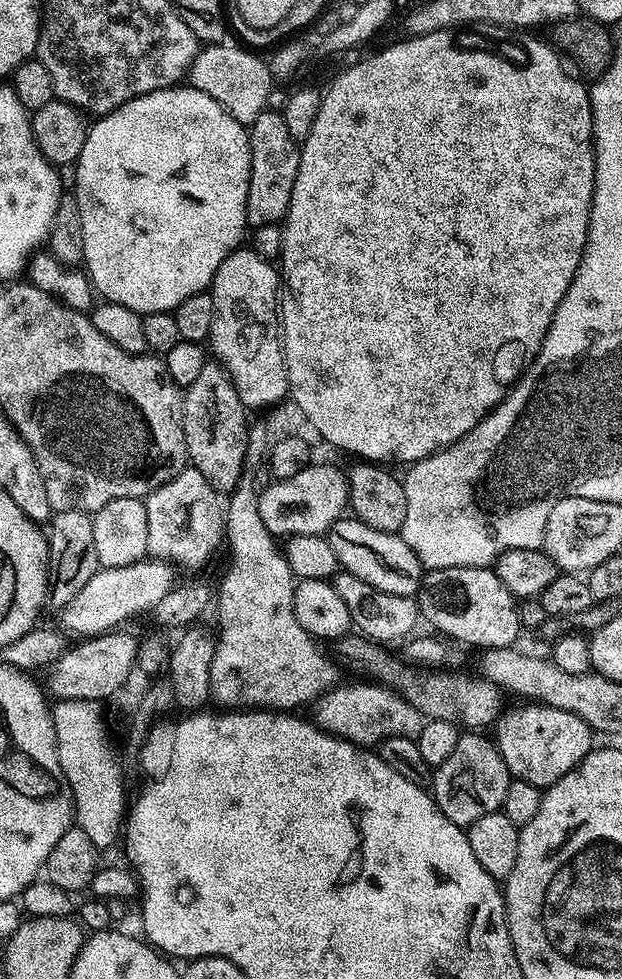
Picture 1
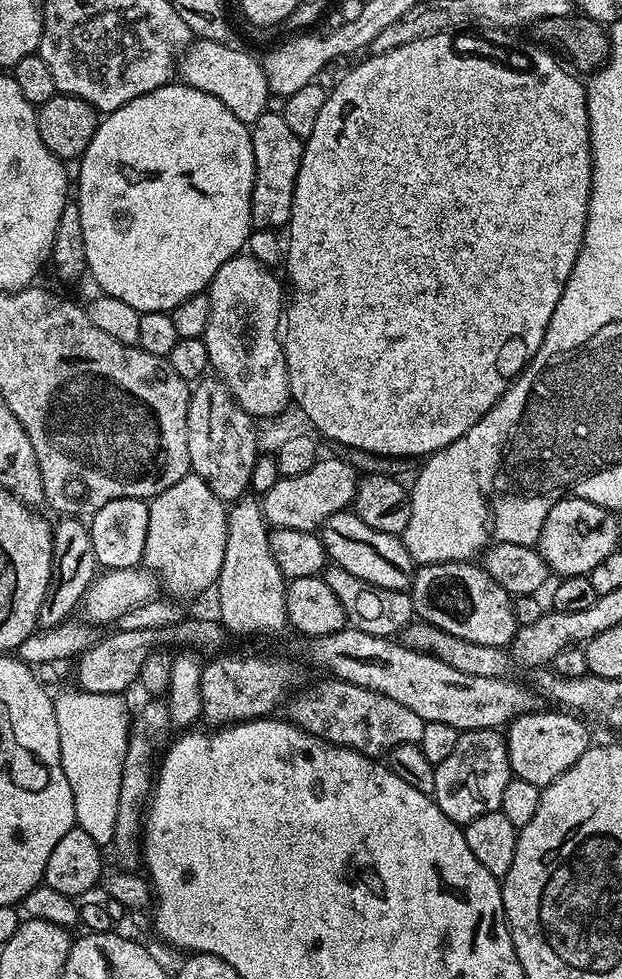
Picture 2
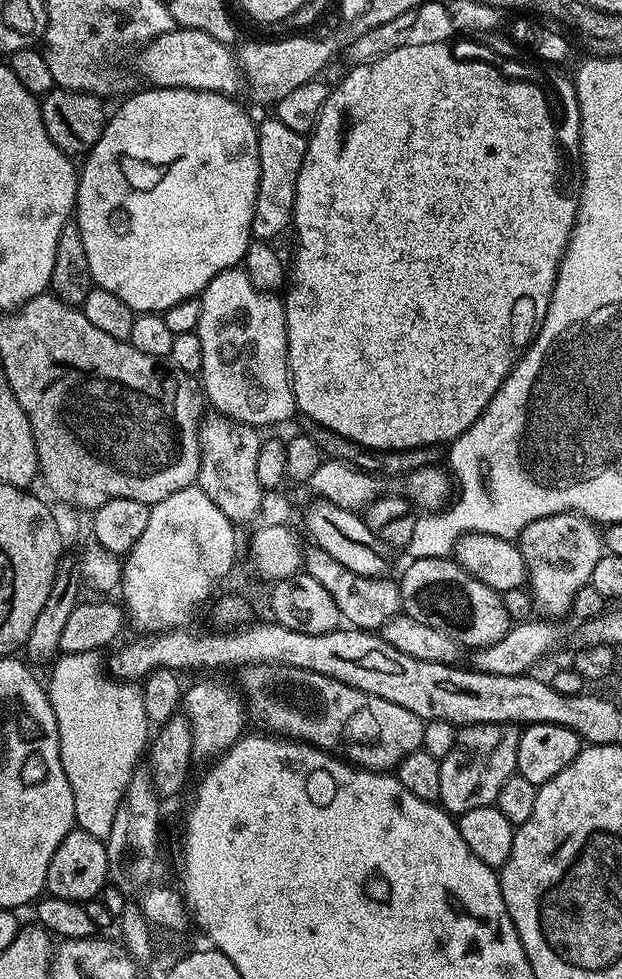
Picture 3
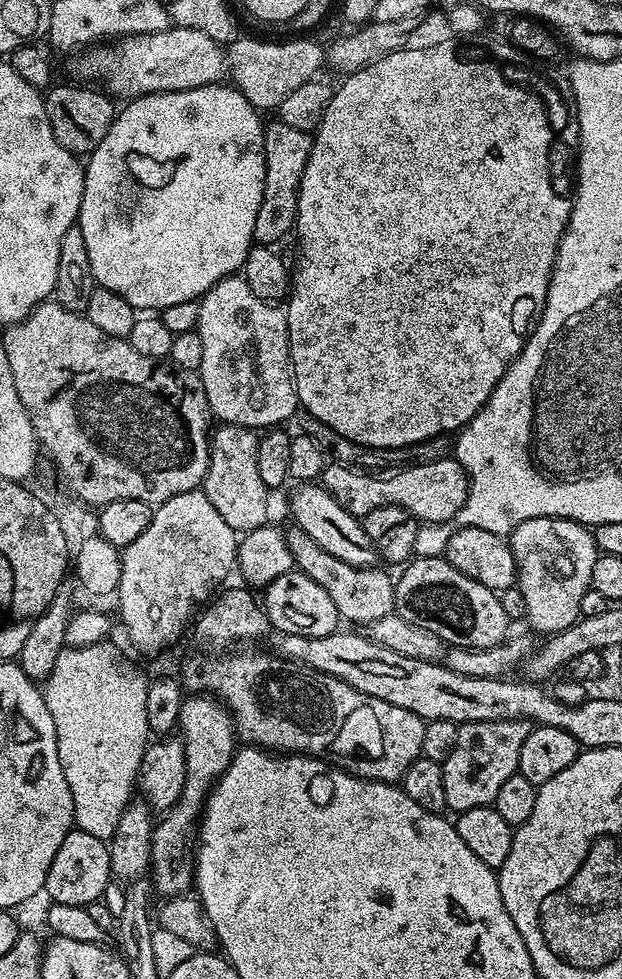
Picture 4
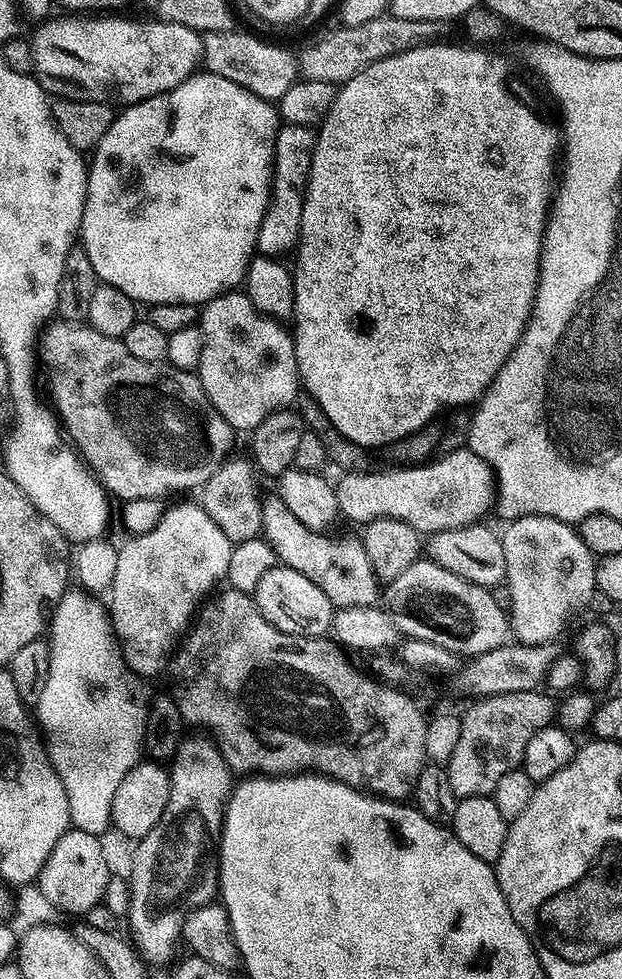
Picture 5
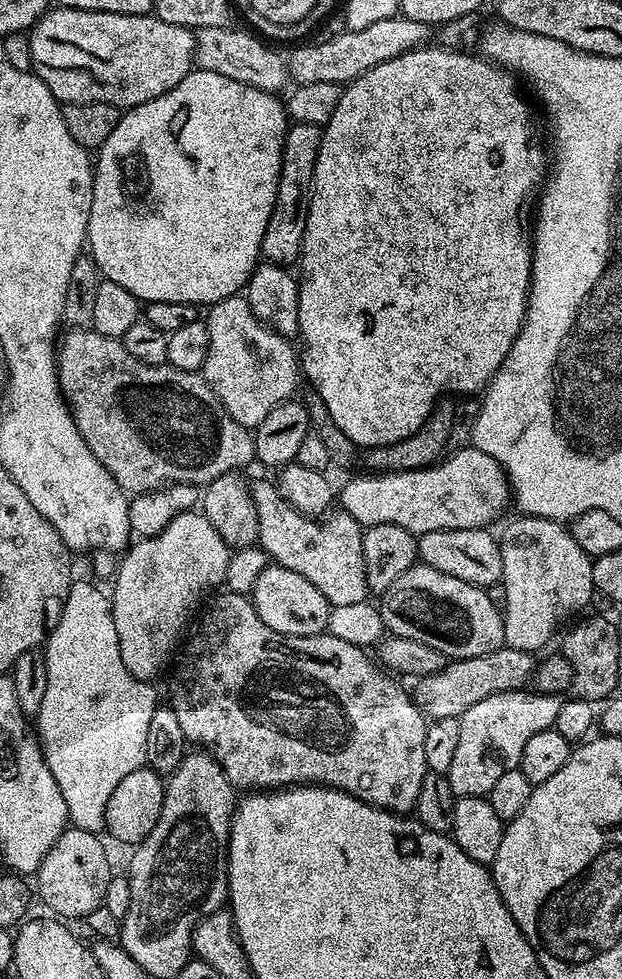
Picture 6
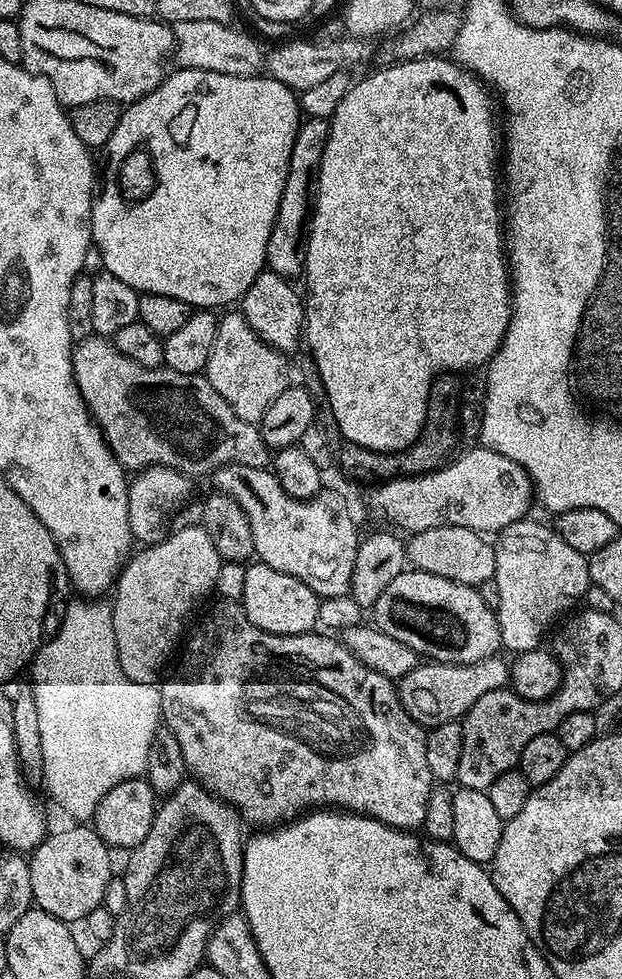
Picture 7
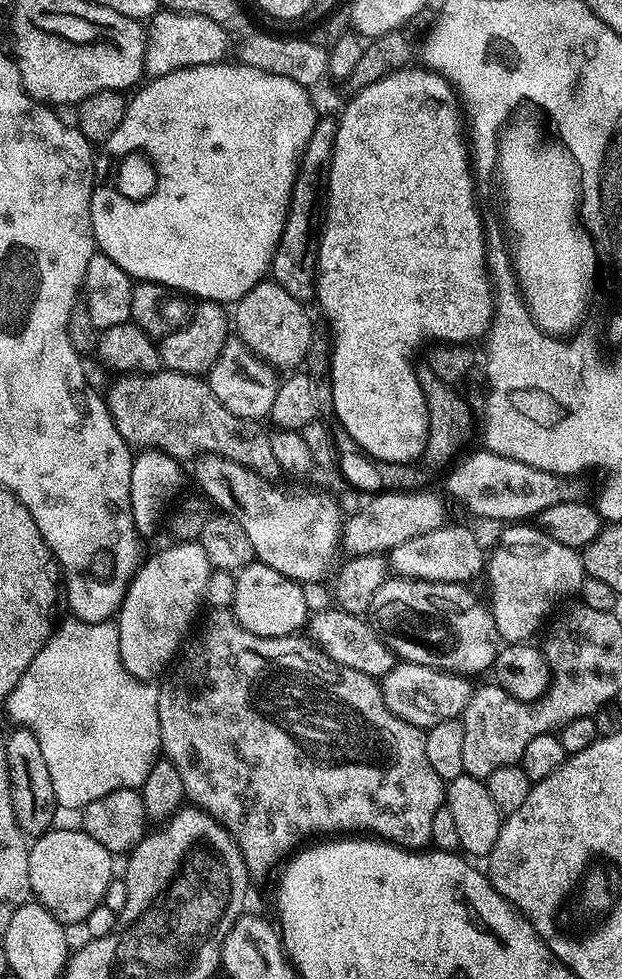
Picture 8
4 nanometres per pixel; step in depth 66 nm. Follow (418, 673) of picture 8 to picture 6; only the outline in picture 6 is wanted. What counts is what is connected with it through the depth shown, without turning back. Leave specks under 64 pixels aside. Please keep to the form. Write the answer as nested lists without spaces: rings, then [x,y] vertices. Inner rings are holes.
[[[505,646],[490,654],[445,663],[438,674],[419,677],[415,681],[416,689],[411,689],[410,695],[429,721],[461,716],[474,706],[474,702],[482,702],[482,698],[490,698],[490,694],[521,691],[527,685],[524,683],[533,679],[537,663],[533,653]]]

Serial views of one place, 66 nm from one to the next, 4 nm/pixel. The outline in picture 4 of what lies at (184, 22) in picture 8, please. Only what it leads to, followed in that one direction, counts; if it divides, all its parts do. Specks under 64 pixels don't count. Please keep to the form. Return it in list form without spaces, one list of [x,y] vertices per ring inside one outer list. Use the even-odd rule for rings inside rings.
[[[237,38],[226,48],[226,68],[231,83],[256,109],[279,109],[282,98],[287,98],[302,82],[313,79],[320,67],[325,67],[326,52],[319,48],[312,38],[288,38],[281,44],[272,40],[244,40]]]

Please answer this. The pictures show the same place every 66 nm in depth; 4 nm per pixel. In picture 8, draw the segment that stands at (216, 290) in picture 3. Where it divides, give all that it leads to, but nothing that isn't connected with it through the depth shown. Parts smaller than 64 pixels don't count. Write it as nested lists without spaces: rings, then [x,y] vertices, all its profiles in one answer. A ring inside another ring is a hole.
[[[230,338],[224,343],[222,354],[218,354],[214,366],[206,373],[206,379],[210,390],[214,390],[214,398],[218,398],[230,414],[243,420],[263,421],[268,416],[270,406],[274,406],[277,369],[252,352],[239,338]]]

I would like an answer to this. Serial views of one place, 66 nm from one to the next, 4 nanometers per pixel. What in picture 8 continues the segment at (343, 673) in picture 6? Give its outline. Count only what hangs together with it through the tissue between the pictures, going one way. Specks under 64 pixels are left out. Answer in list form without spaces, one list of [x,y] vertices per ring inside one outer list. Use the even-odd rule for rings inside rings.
[[[212,608],[209,613],[209,616],[204,620],[204,625],[200,628],[200,633],[198,633],[196,637],[194,637],[195,635],[191,637],[191,640],[193,639],[192,645],[190,645],[190,640],[187,647],[183,649],[182,655],[179,657],[179,660],[181,659],[180,665],[178,665],[179,660],[175,665],[175,668],[177,667],[176,673],[174,673],[172,677],[169,675],[167,679],[163,681],[163,683],[165,682],[164,685],[162,683],[159,685],[158,726],[160,727],[160,747],[163,755],[168,760],[174,762],[174,766],[178,769],[178,774],[182,774],[182,786],[184,787],[185,797],[187,797],[195,807],[201,808],[204,812],[208,812],[212,815],[213,818],[215,818],[215,820],[217,820],[223,828],[227,829],[227,831],[236,839],[236,844],[240,848],[241,854],[244,856],[244,861],[246,862],[249,873],[256,874],[256,872],[266,871],[275,860],[278,860],[283,856],[284,852],[292,847],[292,849],[295,849],[301,842],[312,838],[307,838],[307,836],[312,836],[315,832],[324,832],[320,834],[371,834],[373,837],[387,840],[389,844],[398,844],[402,848],[411,848],[413,850],[423,849],[430,841],[430,825],[434,819],[434,814],[438,812],[446,800],[445,781],[440,780],[438,774],[434,774],[433,768],[430,767],[430,761],[426,759],[425,729],[414,726],[402,718],[398,718],[398,714],[394,714],[390,710],[390,706],[386,706],[384,695],[380,689],[380,680],[377,679],[377,677],[367,676],[358,670],[350,670],[350,666],[339,664],[334,658],[330,658],[327,652],[325,652],[319,644],[313,642],[311,639],[305,638],[305,640],[303,640],[303,635],[300,634],[295,636],[279,636],[278,638],[266,638],[265,636],[259,636],[258,634],[250,634],[250,630],[246,630],[236,621],[236,616],[232,613],[231,608]]]

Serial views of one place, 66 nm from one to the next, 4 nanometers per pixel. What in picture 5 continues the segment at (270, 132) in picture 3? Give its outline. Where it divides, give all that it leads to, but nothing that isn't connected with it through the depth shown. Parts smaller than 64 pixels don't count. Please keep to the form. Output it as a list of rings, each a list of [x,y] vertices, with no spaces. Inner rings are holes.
[[[281,123],[274,142],[272,163],[272,197],[268,200],[266,214],[262,214],[262,226],[258,226],[256,252],[262,256],[283,257],[300,243],[302,230],[302,206],[304,192],[308,189],[312,155],[316,145],[316,132],[306,126]]]

